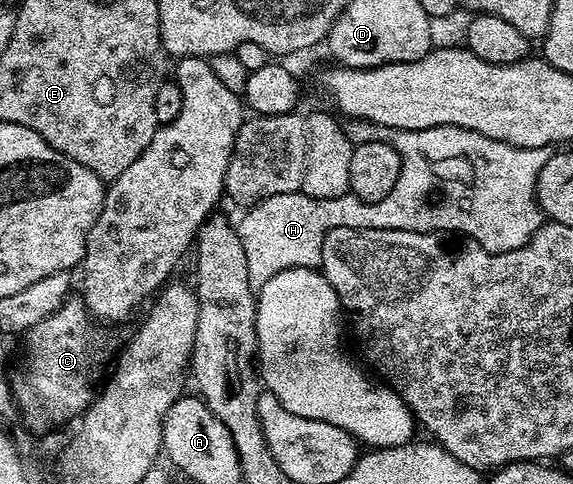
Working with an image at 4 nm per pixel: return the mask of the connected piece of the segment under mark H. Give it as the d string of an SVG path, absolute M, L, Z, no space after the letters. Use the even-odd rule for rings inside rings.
M457 126L397 130L390 135L389 141L403 163L397 184L393 184L393 192L389 192L385 200L363 202L354 196L315 199L294 193L269 196L244 213L247 215L237 222L237 229L245 248L245 264L249 264L251 286L262 288L274 274L289 268L318 267L323 260L325 236L333 232L333 228L377 228L426 234L454 232L476 238L481 248L491 254L504 254L524 246L543 225L545 215L535 200L535 185L541 168L551 159L552 147L517 148Z

